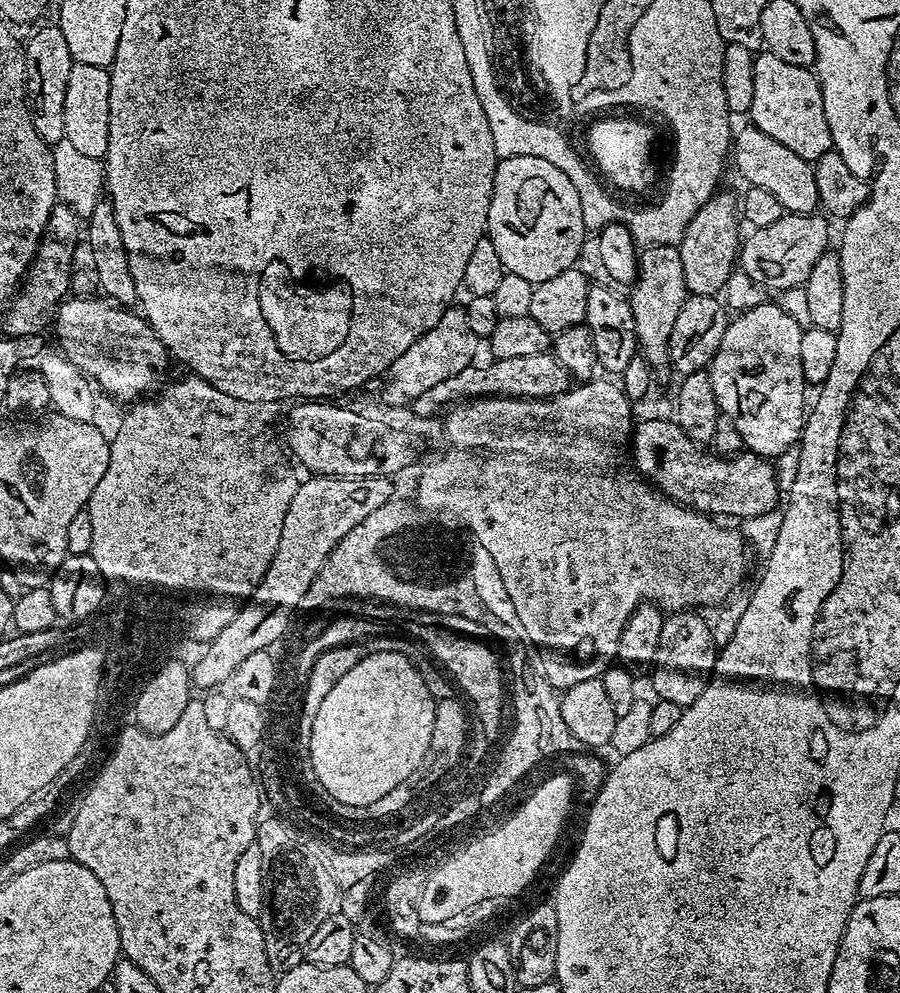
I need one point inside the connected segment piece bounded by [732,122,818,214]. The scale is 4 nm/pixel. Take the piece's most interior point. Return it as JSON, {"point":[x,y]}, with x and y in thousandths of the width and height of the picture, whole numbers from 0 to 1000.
{"point":[844,162]}

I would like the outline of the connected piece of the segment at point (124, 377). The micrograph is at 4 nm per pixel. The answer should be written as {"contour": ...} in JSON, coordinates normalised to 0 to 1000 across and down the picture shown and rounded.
{"contour":[[[76,300],[61,311],[62,338],[67,341],[66,353],[82,370],[89,372],[90,378],[104,385],[108,392],[111,390],[110,394],[117,400],[123,400],[130,405],[150,404],[174,390],[173,378],[186,367],[189,367],[189,360],[159,317],[152,316],[150,313],[148,313],[149,315],[141,314],[141,309],[130,308],[121,301],[108,301],[79,302]]]}

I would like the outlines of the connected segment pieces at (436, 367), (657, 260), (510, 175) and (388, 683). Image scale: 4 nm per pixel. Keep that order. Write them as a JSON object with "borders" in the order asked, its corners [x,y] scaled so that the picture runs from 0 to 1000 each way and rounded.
{"borders":[[[[494,309],[487,321],[480,323],[471,331],[471,335],[459,346],[451,348],[451,352],[447,352],[447,356],[442,356],[442,361],[438,361],[438,365],[429,372],[429,378],[426,380],[426,383],[428,382],[427,392],[422,395],[423,401],[431,407],[457,408],[464,397],[471,397],[478,389],[484,389],[487,385],[503,379],[513,370],[512,364],[514,363],[511,362],[520,354],[520,342],[522,343],[522,335],[518,328],[518,320],[514,313],[510,309]]],[[[741,246],[712,249],[707,260],[707,280],[700,287],[700,293],[702,295],[697,295],[696,305],[700,315],[700,330],[707,333],[708,344],[716,350],[737,347],[744,320],[762,297],[752,251]]],[[[562,157],[550,162],[551,170],[547,173],[547,189],[544,185],[544,196],[540,201],[540,226],[542,222],[542,234],[540,241],[547,245],[549,256],[553,256],[553,264],[560,274],[567,276],[576,276],[576,280],[584,280],[589,284],[606,282],[611,280],[628,265],[627,262],[631,258],[631,253],[636,250],[636,245],[640,242],[640,233],[646,233],[644,224],[644,204],[641,201],[640,192],[633,187],[633,181],[629,179],[629,175],[624,175],[624,171],[620,171],[620,167],[616,167],[611,163],[607,163],[604,157]]],[[[413,655],[397,669],[384,675],[350,710],[347,730],[342,733],[340,762],[353,788],[367,801],[386,812],[411,812],[424,800],[433,800],[438,792],[459,780],[476,759],[484,705],[469,687],[469,679],[441,657]]]]}

